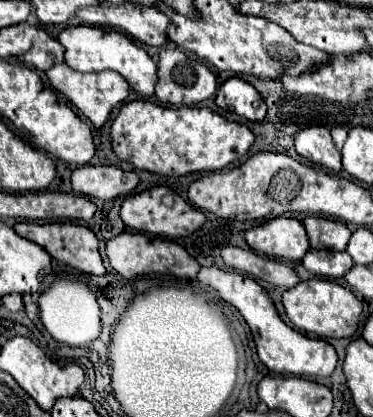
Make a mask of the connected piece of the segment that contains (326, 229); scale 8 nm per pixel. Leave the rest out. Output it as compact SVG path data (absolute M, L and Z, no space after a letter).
M322 216L304 218L304 228L310 238L310 248L314 250L346 250L346 244L352 236L346 224Z

